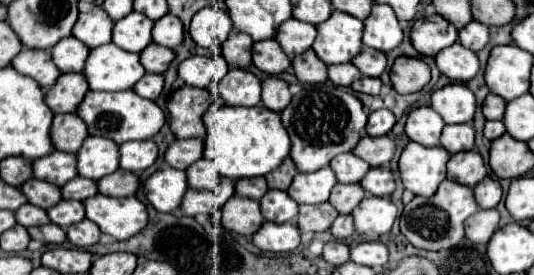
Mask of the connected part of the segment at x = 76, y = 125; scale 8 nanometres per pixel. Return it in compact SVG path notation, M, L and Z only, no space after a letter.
M76 113L54 115L50 137L58 151L76 153L82 147L82 141L88 137L88 129Z

